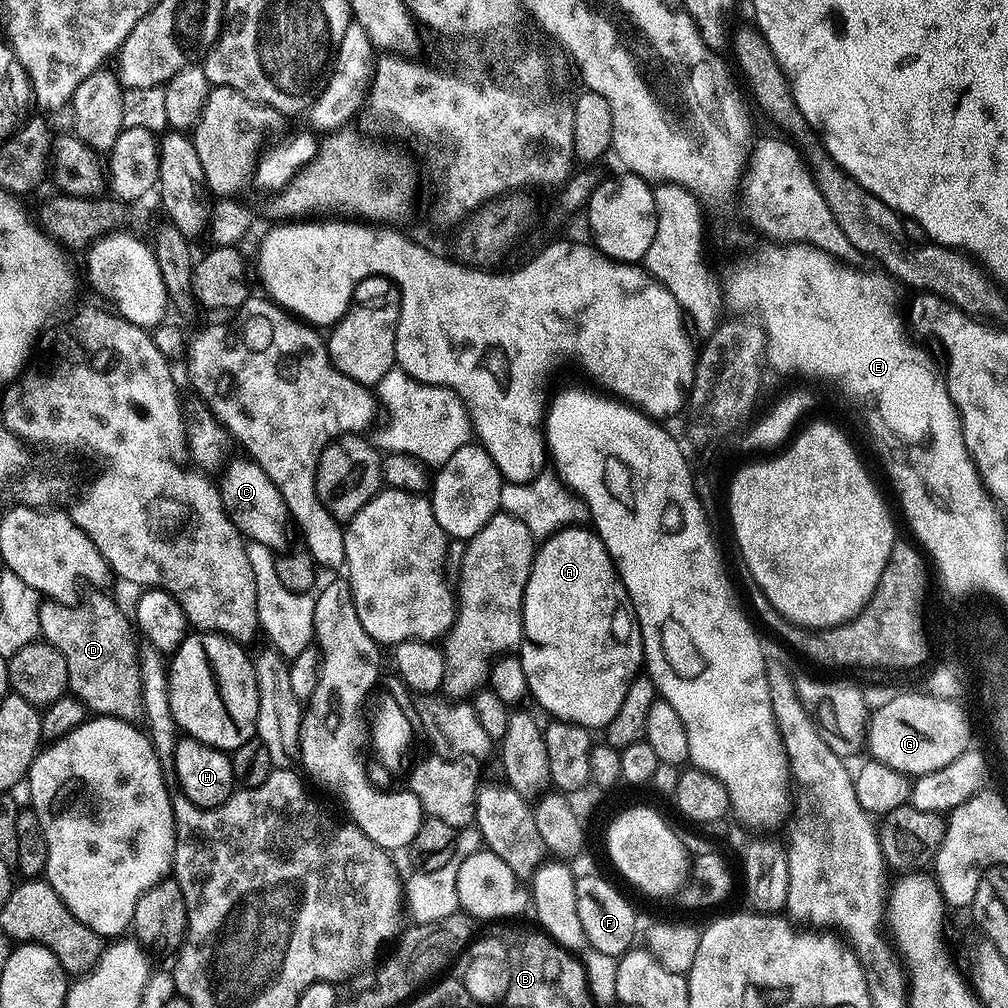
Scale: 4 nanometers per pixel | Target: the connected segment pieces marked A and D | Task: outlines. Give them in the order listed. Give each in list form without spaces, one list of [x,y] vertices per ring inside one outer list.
[[[591,527],[561,528],[537,547],[530,578],[524,587],[524,639],[518,657],[531,699],[536,699],[549,712],[549,717],[589,730],[607,728],[614,714],[618,714],[630,682],[641,675],[644,643],[628,591],[606,546]]]
[[[96,596],[89,604],[58,604],[45,599],[40,605],[40,636],[53,644],[66,658],[68,671],[68,692],[83,702],[85,709],[96,716],[113,716],[128,724],[136,724],[144,719],[142,702],[142,678],[140,677],[140,654],[134,624],[124,617],[124,612],[108,596]]]

